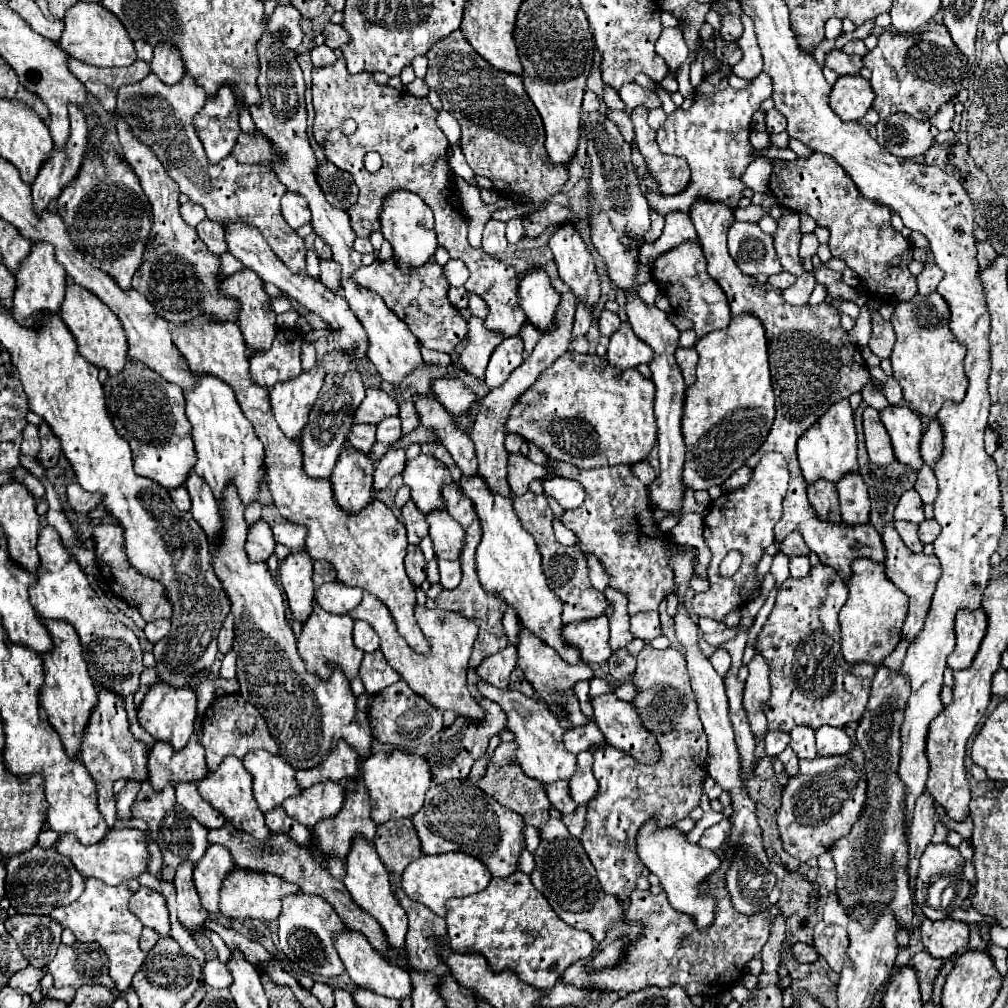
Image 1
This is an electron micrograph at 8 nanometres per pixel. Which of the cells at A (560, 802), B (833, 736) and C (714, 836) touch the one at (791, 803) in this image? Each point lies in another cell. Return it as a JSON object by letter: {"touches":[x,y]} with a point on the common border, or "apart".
{"A":"apart","B":{"touches":[837,755]},"C":"apart"}

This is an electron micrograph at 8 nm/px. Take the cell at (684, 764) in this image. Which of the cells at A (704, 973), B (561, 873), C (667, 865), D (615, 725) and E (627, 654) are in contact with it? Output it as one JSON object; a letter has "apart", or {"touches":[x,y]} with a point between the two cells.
{"A":{"touches":[629,895]},"B":{"touches":[597,875]},"C":{"touches":[637,837]},"D":{"touches":[647,730]},"E":{"touches":[635,669]}}

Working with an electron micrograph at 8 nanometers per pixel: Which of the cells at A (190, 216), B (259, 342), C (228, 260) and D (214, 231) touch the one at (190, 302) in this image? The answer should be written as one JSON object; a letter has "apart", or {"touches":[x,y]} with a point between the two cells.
{"A":{"touches":[183,219]},"B":{"touches":[230,298]},"C":{"touches":[218,270]},"D":{"touches":[205,243]}}

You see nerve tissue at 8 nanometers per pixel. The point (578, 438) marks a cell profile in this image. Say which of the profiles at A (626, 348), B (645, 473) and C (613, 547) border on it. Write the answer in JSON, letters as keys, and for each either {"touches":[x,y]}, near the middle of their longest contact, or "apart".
{"A":{"touches":[619,368]},"B":{"touches":[638,462]},"C":{"touches":[590,468]}}

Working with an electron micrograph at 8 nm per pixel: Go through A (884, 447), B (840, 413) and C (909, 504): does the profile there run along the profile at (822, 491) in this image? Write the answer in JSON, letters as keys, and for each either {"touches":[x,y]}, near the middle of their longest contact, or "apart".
{"A":"apart","B":{"touches":[824,479]},"C":"apart"}

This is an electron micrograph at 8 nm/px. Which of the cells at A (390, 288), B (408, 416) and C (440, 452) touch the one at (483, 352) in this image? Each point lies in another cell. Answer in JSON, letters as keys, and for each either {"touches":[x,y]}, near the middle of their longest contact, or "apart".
{"A":{"touches":[466,328]},"B":"apart","C":"apart"}

